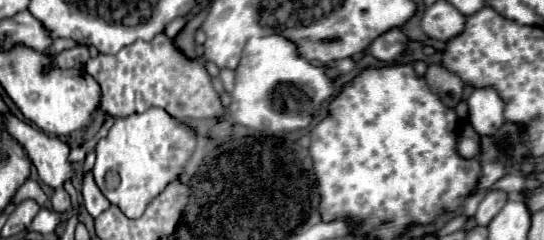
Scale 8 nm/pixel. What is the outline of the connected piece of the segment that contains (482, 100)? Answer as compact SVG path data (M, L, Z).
M477 88L467 100L469 104L469 124L477 134L487 136L497 132L505 124L505 102L493 88Z

